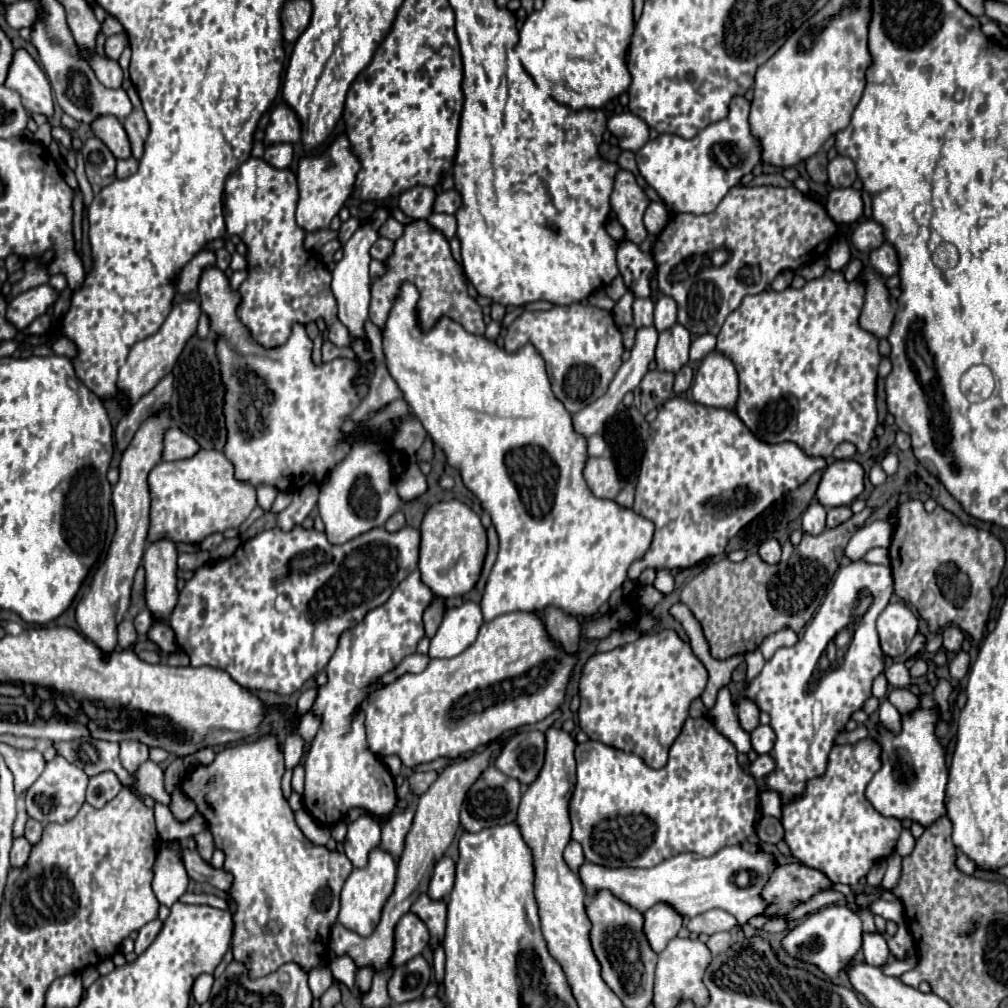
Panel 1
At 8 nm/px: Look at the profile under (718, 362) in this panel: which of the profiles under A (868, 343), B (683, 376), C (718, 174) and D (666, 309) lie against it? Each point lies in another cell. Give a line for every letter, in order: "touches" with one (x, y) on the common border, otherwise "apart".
A: touches (736, 371)
B: touches (692, 379)
C: apart
D: apart

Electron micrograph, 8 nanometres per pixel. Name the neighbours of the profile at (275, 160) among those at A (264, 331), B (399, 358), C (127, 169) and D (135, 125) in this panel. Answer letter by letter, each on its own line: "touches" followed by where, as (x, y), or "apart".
A: touches (273, 166)
B: apart
C: apart
D: apart

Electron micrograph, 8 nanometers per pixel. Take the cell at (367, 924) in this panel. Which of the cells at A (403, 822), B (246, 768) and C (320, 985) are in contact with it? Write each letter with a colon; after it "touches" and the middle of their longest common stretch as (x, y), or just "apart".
A: touches (388, 852)
B: touches (340, 894)
C: apart

